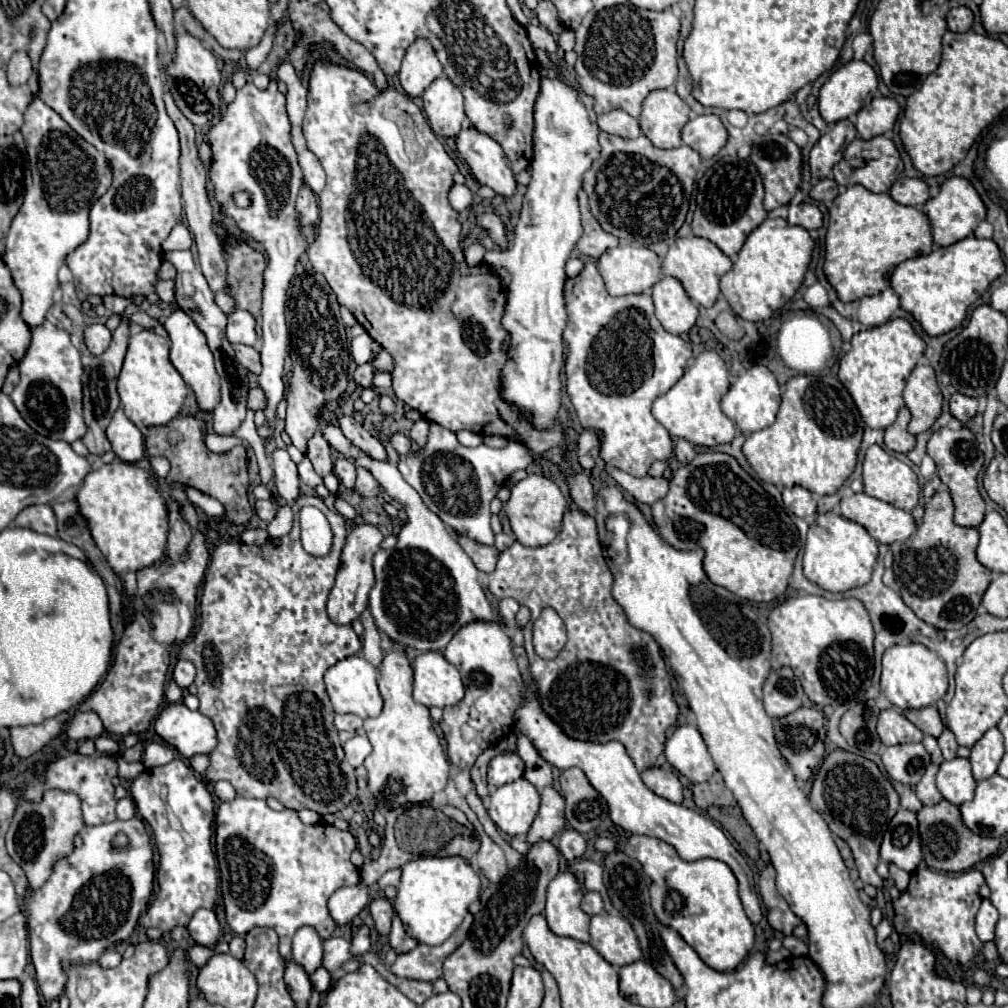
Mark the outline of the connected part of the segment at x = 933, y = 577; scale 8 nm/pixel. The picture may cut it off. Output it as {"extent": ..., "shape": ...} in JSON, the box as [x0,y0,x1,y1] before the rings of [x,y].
{"extent":[899,488,991,630],"shape":[[[945,488],[937,490],[935,496],[925,506],[923,524],[917,528],[913,538],[909,538],[901,546],[901,562],[899,562],[899,566],[901,566],[899,576],[903,582],[903,586],[899,588],[901,598],[921,620],[945,630],[945,628],[961,628],[975,618],[977,608],[981,604],[981,598],[991,582],[991,570],[985,568],[975,556],[977,542],[979,542],[979,532],[975,528],[963,528],[953,522],[951,494]]]}

